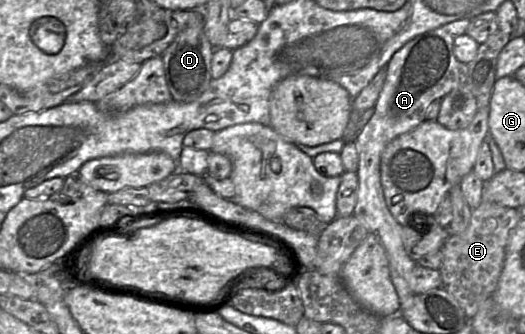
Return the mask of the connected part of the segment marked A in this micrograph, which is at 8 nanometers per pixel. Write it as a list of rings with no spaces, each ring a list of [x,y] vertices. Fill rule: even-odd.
[[[469,19],[457,20],[419,35],[407,42],[392,56],[386,66],[386,79],[373,108],[373,115],[355,140],[359,161],[357,169],[358,193],[353,215],[367,228],[369,233],[376,234],[382,243],[389,261],[390,278],[398,294],[401,307],[410,297],[415,295],[410,287],[410,275],[417,263],[405,251],[402,240],[403,227],[395,220],[387,208],[381,185],[381,156],[388,144],[396,137],[413,130],[426,121],[427,111],[435,100],[441,100],[451,91],[465,84],[468,65],[460,62],[455,57],[454,41],[458,36],[466,33],[469,23]]]

